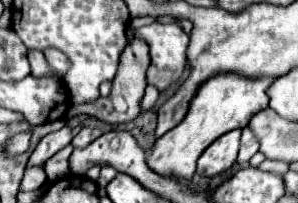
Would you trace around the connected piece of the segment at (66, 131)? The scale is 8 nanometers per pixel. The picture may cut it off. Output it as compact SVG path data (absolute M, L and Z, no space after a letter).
M63 127L63 129L55 131L55 133L45 135L45 137L39 141L39 145L35 147L35 151L31 153L27 167L45 165L45 161L47 161L49 157L53 157L57 151L61 151L65 145L69 145L71 139L73 139L73 135L71 135L71 129L69 129L69 127Z

